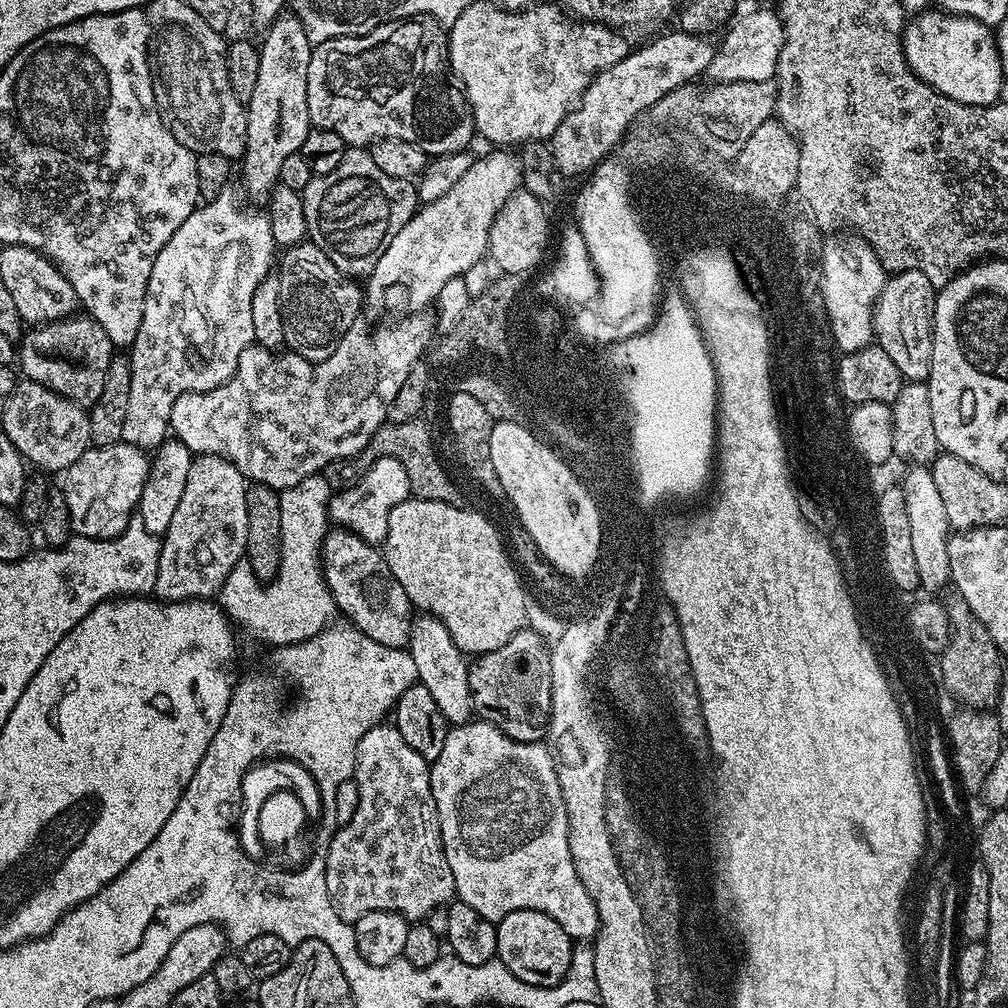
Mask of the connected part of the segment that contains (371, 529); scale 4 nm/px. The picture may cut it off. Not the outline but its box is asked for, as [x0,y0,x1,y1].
[328,458,410,545]

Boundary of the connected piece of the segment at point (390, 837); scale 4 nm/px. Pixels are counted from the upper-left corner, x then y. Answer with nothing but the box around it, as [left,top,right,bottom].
[326,722,456,925]

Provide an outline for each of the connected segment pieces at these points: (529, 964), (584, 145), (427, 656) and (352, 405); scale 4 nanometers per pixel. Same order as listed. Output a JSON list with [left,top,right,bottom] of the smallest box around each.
[[496,910,574,986],[550,30,716,176],[407,614,474,725],[170,314,432,490]]

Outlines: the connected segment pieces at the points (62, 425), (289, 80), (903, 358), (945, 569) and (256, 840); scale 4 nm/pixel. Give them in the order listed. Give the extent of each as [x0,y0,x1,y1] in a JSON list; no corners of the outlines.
[[2,379,92,473],[242,10,314,206],[872,270,937,382],[902,466,952,594],[237,758,321,861]]

